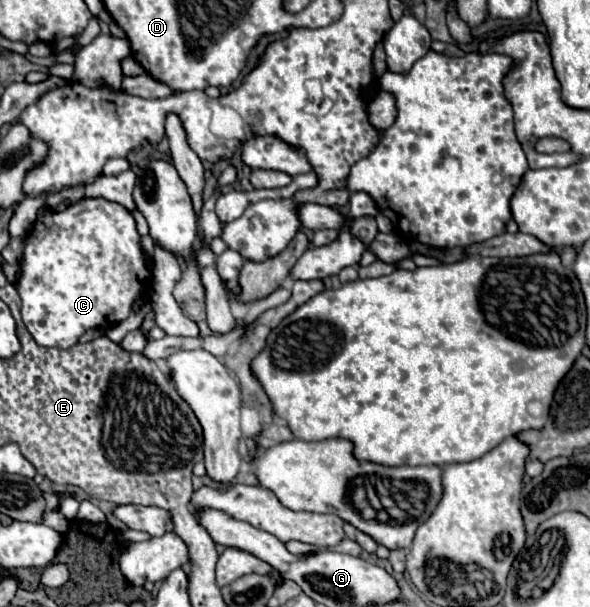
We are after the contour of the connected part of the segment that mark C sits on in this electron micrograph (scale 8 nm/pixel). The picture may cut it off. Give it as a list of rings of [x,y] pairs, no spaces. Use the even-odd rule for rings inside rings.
[[[85,197],[63,211],[41,207],[37,211],[35,229],[23,251],[21,275],[17,281],[23,323],[39,345],[69,349],[87,329],[109,329],[127,319],[133,303],[147,297],[151,279],[151,263],[141,247],[135,219],[123,205],[103,197]]]

